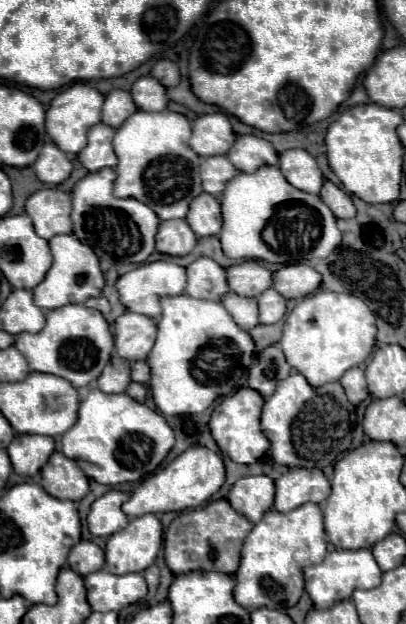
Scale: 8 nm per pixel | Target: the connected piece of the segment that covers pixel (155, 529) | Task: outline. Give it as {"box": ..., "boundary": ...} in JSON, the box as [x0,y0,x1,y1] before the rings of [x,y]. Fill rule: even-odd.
{"box":[105,514,163,574],"boundary":[[[155,514],[129,520],[127,528],[109,536],[105,546],[105,570],[115,574],[143,572],[149,568],[163,542],[163,526]]]}

